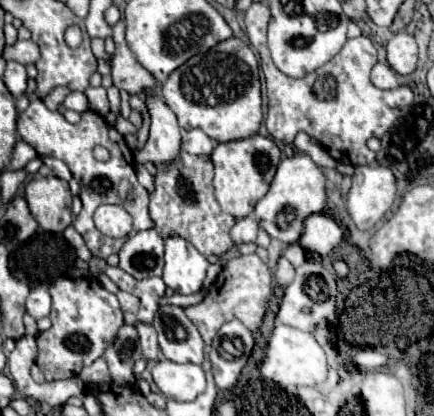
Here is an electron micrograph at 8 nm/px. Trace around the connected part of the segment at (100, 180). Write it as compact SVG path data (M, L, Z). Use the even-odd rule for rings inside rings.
M31 97L29 107L17 119L17 133L23 141L33 145L39 155L49 155L49 157L61 159L63 163L67 163L67 167L71 169L73 175L81 177L79 197L83 201L83 209L81 209L79 217L73 221L73 225L83 235L91 255L107 259L111 253L117 253L121 249L121 245L125 243L125 239L105 237L93 225L93 211L103 203L113 203L113 205L125 207L127 213L133 217L133 231L151 229L155 225L149 215L149 193L145 187L139 185L137 175L135 175L133 151L127 147L123 135L115 127L109 127L109 123L99 113L85 111L81 115L81 121L77 125L71 125L61 119L59 111L49 111L39 97ZM97 145L103 145L111 151L111 159L107 163L97 161L93 157L93 149Z

